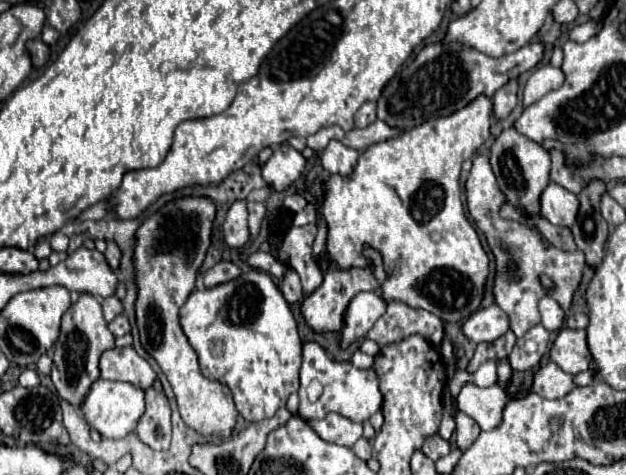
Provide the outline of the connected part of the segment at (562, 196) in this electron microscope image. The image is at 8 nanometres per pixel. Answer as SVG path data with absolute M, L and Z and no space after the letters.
M549 183L547 189L541 195L541 215L561 227L573 227L573 221L577 219L579 211L579 199L565 187L557 183Z

